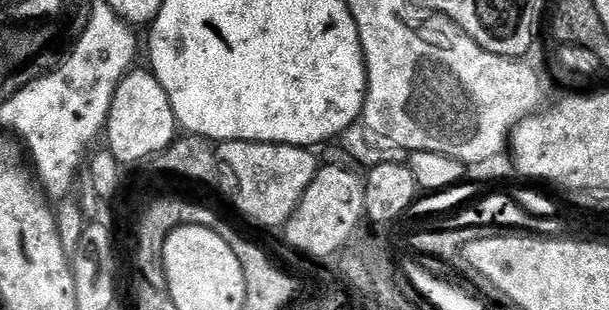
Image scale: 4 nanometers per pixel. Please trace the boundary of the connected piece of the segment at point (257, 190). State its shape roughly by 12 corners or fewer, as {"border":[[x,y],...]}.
{"border":[[219,142],[218,179],[244,218],[281,228],[320,166],[287,143]]}

